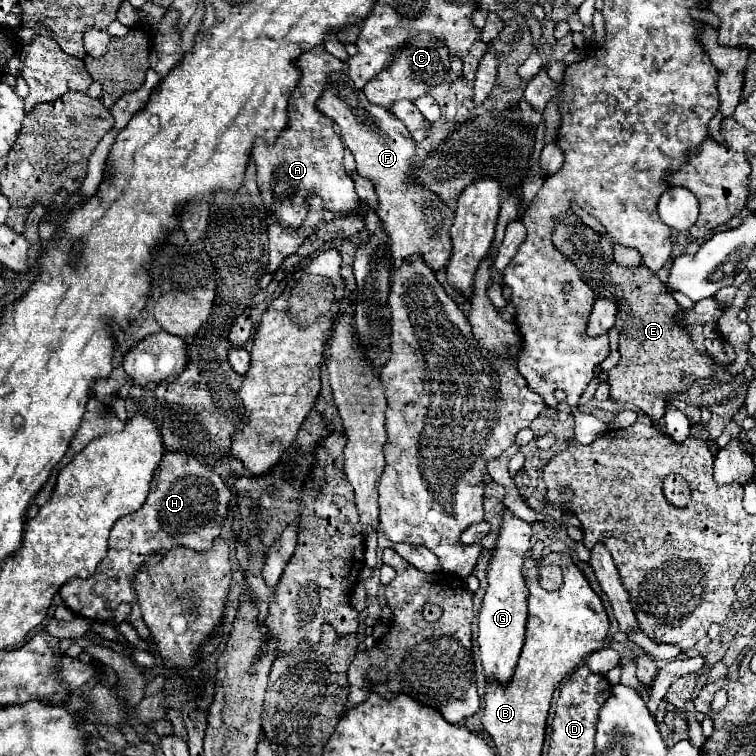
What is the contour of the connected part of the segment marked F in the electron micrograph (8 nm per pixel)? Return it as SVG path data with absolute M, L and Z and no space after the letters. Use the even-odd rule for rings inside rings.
M333 71L327 77L327 89L317 99L315 107L339 125L345 145L355 155L357 173L371 179L377 189L377 217L383 221L391 239L395 269L399 269L411 255L419 255L433 271L443 269L451 257L449 227L453 223L453 211L435 193L413 183L411 173L415 169L415 141L405 125L397 121L395 115L387 113L387 109L369 103L363 91L355 89L349 75L341 71Z

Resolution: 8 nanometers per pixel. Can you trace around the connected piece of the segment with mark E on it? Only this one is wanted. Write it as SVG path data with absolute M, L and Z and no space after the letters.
M573 211L563 213L557 221L557 227L553 229L553 235L551 235L553 247L557 247L559 253L565 253L579 267L581 279L595 291L597 299L611 299L617 303L615 329L619 331L621 361L619 361L617 369L607 371L607 383L611 387L609 399L617 405L635 403L637 409L641 409L645 415L649 415L653 419L653 423L657 423L665 415L665 401L673 393L685 393L693 385L693 381L697 381L697 379L715 377L717 363L707 353L699 353L693 347L691 337L689 337L689 329L681 321L681 307L669 295L669 291L665 291L665 283L661 283L659 277L649 267L639 265L639 267L631 269L631 267L623 267L615 261L607 263L599 251L599 235L591 227L583 225L581 219Z

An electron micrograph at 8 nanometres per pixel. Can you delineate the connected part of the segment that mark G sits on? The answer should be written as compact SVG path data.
M511 511L503 513L503 523L487 567L487 589L479 611L477 641L487 679L497 679L501 683L511 679L525 643L527 585L523 579L523 563L531 551L531 535L531 523L519 519Z

